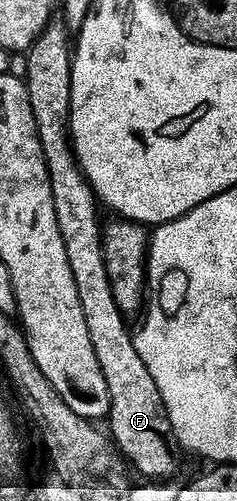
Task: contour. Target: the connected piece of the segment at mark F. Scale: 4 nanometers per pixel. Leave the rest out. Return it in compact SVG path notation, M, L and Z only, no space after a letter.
M49 20L44 30L29 44L23 55L22 71L26 96L34 116L36 134L40 137L44 166L48 169L58 232L62 232L62 244L66 244L66 260L70 260L74 288L78 288L78 300L82 300L86 332L90 332L90 344L94 344L94 356L98 356L98 368L102 368L102 380L106 380L106 392L110 396L106 423L111 441L119 457L123 461L125 458L141 474L141 479L168 480L176 470L177 454L170 441L172 429L168 423L168 413L162 404L158 384L154 384L146 364L142 364L130 332L124 328L125 315L116 306L112 295L112 285L104 268L102 226L96 223L98 203L84 175L80 173L68 136L68 84L72 62L70 40L66 36L63 21Z

